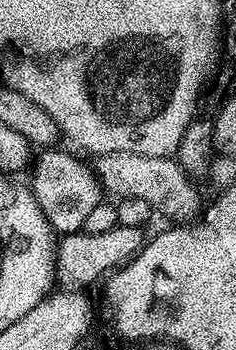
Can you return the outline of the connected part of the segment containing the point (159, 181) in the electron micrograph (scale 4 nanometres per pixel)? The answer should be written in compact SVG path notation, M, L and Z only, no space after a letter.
M103 152L95 155L92 160L92 167L98 181L102 184L103 193L112 195L114 198L144 198L155 210L155 213L172 216L175 220L193 219L202 208L202 201L197 190L192 186L191 177L186 175L181 164L174 158L164 156L145 156L135 152Z

